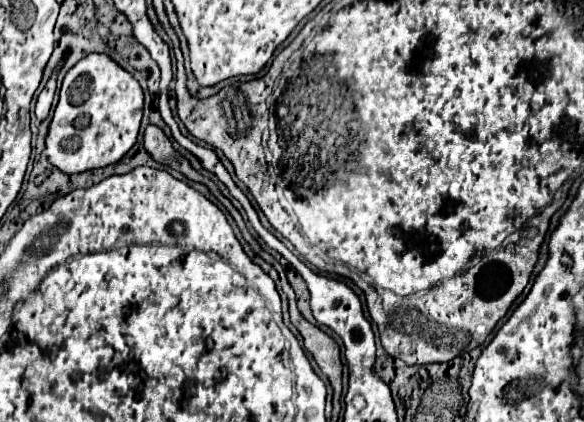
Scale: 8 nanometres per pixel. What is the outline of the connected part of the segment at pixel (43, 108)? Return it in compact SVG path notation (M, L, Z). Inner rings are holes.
M55 74L51 76L51 80L47 82L47 86L41 90L37 104L35 104L35 116L39 122L43 122L51 110L51 102L53 102L53 94L55 94Z

